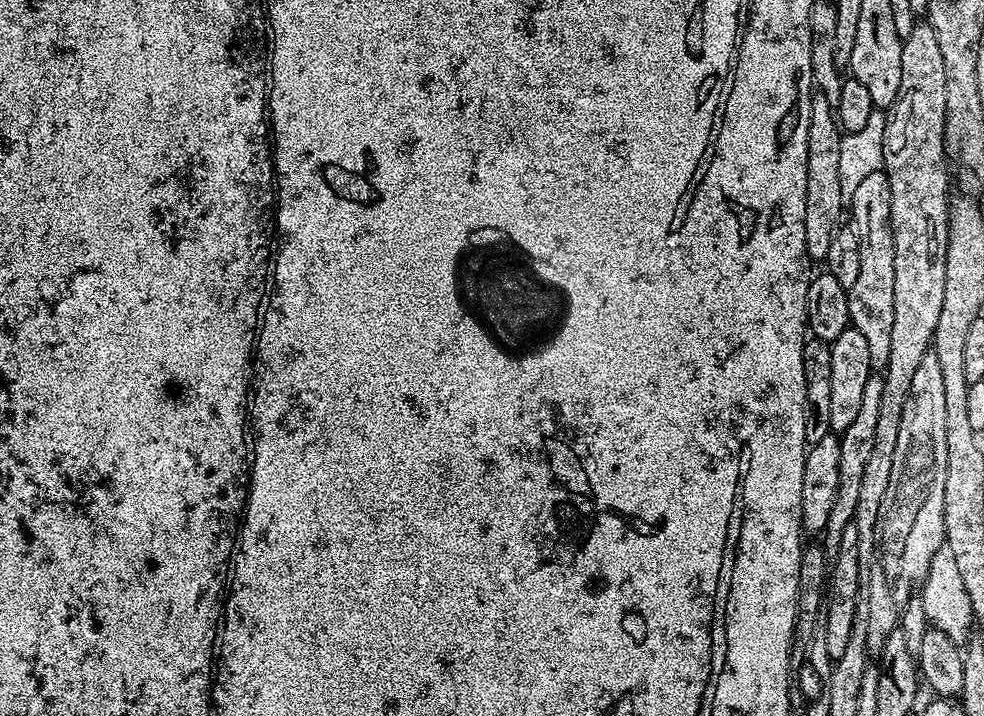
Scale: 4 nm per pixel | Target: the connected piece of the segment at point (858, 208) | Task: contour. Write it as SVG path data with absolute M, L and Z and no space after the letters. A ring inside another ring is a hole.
M882 170L869 174L854 193L851 223L858 234L862 266L854 286L848 289L850 324L866 338L873 369L883 370L890 358L890 330L894 326L894 234L890 222L890 186Z

